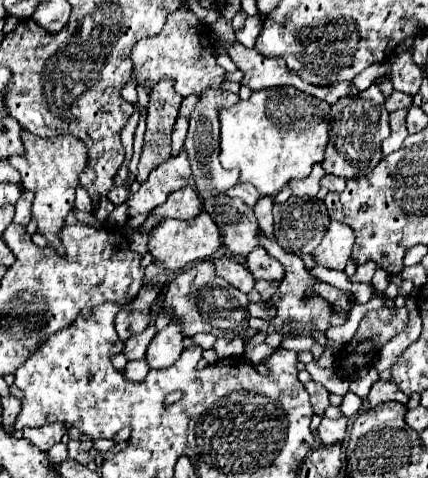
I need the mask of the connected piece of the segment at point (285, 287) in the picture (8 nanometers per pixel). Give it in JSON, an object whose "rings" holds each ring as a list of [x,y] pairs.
{"rings":[[[260,233],[260,245],[274,257],[278,259],[284,269],[286,269],[286,277],[284,281],[278,285],[276,293],[268,299],[268,305],[272,305],[276,309],[276,317],[270,319],[270,325],[268,325],[268,337],[266,337],[266,343],[274,349],[278,349],[282,345],[282,341],[286,337],[292,337],[292,335],[310,335],[314,329],[318,333],[326,333],[330,329],[330,319],[332,319],[332,305],[328,305],[328,301],[320,301],[320,297],[304,297],[304,293],[308,293],[308,289],[312,289],[312,285],[316,285],[316,277],[312,277],[302,259],[294,253],[286,253],[274,239],[266,239],[262,233]]]}

